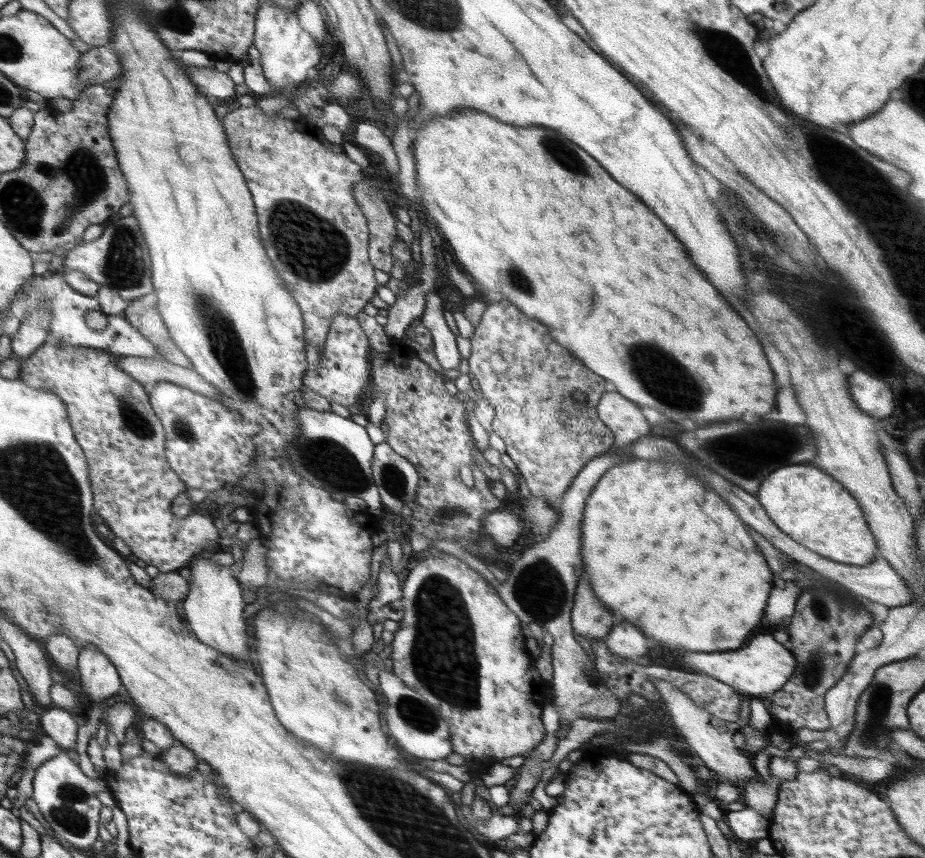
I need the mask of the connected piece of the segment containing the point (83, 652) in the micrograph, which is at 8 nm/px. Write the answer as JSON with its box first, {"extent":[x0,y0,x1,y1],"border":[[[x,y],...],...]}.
{"extent":[77,645,122,703],"border":[[[92,645],[80,648],[77,663],[81,690],[93,703],[110,698],[122,686],[118,669],[99,648]]]}

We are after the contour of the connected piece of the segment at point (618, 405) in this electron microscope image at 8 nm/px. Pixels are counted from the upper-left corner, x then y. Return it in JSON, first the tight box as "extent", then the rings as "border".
{"extent":[597,391,651,446],"border":[[[608,391],[597,404],[599,419],[614,433],[616,446],[626,446],[650,432],[651,424],[635,402],[619,392]]]}

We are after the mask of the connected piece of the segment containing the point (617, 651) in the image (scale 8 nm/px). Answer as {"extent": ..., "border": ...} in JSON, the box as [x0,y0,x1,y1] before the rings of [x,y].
{"extent":[605,619,648,659],"border":[[[618,619],[616,625],[609,632],[605,645],[612,654],[632,659],[642,656],[648,650],[646,642],[644,634],[636,626],[627,620]]]}

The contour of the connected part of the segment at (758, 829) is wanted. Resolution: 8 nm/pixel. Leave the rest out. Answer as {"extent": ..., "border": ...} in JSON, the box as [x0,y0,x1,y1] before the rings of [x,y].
{"extent":[724,805,770,841],"border":[[[745,805],[740,811],[729,811],[724,815],[724,820],[736,839],[747,841],[769,836],[770,819],[758,814],[749,806]]]}

